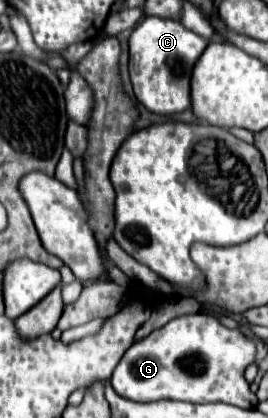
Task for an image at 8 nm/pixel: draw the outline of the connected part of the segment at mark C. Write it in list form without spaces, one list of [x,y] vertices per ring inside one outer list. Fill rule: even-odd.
[[[160,16],[142,18],[130,34],[130,80],[138,102],[154,114],[178,114],[190,108],[192,68],[208,40],[186,30],[180,22]]]

